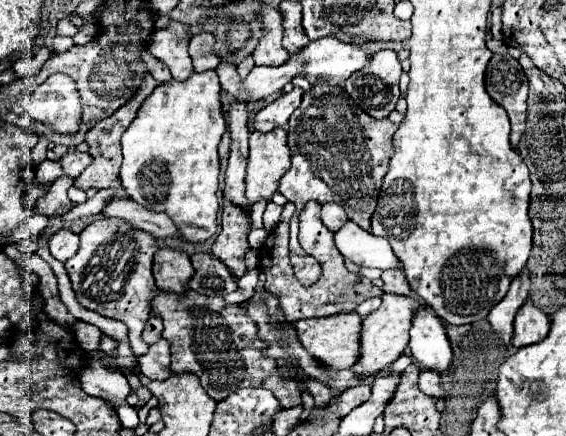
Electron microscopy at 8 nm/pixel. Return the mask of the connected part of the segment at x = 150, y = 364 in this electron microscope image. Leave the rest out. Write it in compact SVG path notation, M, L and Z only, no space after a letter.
M159 340L157 344L149 346L149 352L139 358L141 372L151 378L151 380L167 380L171 370L169 370L169 358L171 358L171 348L167 340Z

